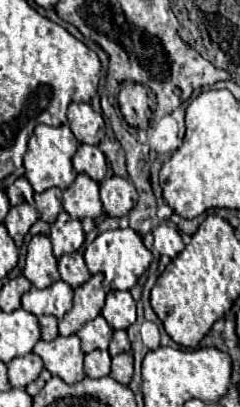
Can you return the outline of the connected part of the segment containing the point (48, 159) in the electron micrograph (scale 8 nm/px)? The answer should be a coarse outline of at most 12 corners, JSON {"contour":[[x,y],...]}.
{"contour":[[38,125],[24,155],[34,191],[66,189],[80,141]]}

